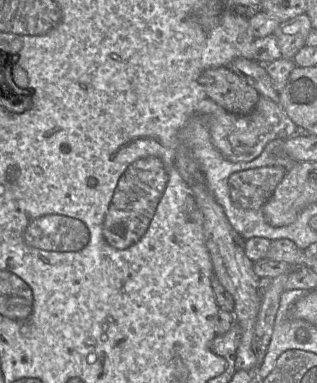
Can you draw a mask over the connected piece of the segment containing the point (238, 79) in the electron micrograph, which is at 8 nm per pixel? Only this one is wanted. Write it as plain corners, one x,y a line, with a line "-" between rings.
227,66
203,71
199,83
207,97
226,111
238,115
251,113
260,98
253,86

